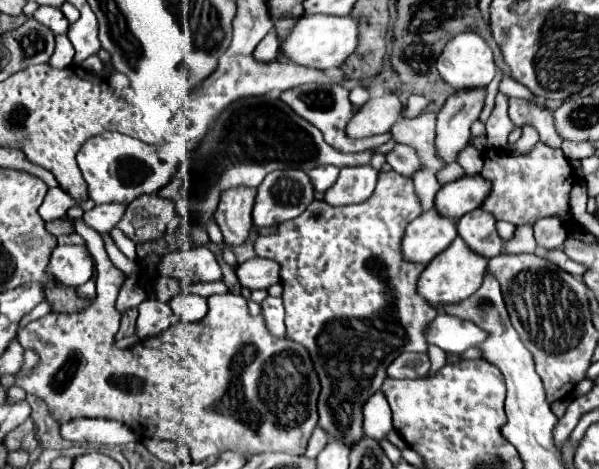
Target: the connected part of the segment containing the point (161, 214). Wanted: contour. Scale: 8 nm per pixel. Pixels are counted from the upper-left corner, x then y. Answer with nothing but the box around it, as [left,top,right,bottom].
[116,194,174,244]

